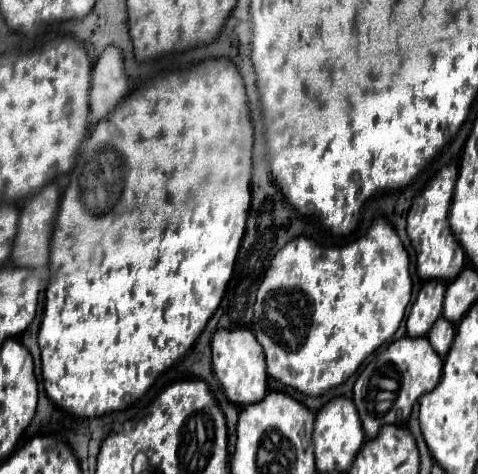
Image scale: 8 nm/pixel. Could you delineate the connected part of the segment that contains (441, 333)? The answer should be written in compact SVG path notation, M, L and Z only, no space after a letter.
M445 318L437 320L437 324L433 324L433 328L431 328L429 334L427 334L433 350L435 350L441 358L447 356L447 352L449 352L449 348L451 348L451 342L453 342L453 336L455 336L455 326L449 324Z

